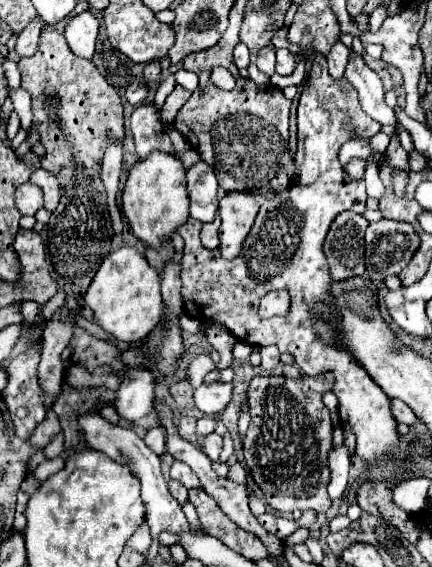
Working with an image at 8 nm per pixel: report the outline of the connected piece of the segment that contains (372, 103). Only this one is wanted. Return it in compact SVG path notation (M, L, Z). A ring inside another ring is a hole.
M352 51L344 77L356 87L356 91L360 95L362 111L366 115L370 115L372 119L376 119L380 125L392 125L396 135L398 135L400 145L406 151L414 151L414 143L412 143L410 133L396 121L394 111L384 103L384 87L382 87L378 73L366 65L366 61L360 53Z

